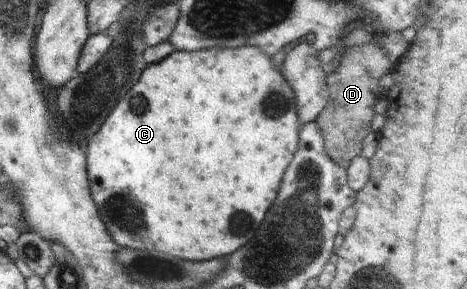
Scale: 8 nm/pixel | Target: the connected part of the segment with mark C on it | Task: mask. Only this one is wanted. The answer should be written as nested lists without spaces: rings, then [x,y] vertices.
[[[247,46],[238,48],[207,48],[194,52],[174,51],[164,60],[148,65],[138,82],[126,97],[111,110],[95,135],[82,143],[87,156],[87,175],[90,192],[99,217],[104,221],[112,240],[119,247],[155,250],[187,261],[207,261],[225,258],[244,246],[256,232],[256,228],[267,215],[268,208],[274,204],[280,180],[298,150],[301,120],[295,101],[295,90],[288,84],[281,70],[274,66],[270,56],[264,56],[261,48]]]

